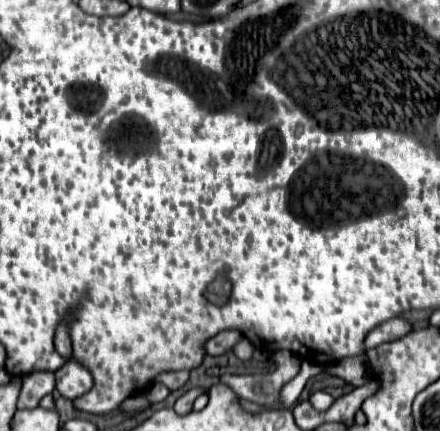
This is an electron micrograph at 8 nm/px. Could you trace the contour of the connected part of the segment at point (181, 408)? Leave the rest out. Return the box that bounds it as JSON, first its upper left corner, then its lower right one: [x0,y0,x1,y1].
[175,388,205,414]

